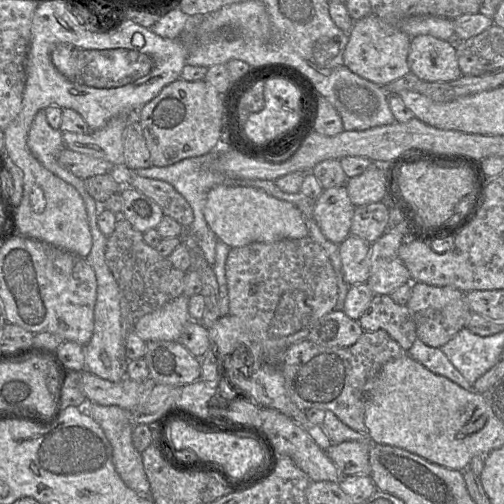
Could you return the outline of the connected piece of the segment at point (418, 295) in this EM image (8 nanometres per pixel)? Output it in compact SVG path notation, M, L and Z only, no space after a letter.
M412 282L411 297L406 306L416 324L417 338L434 348L441 348L462 328L467 328L470 318L465 293L451 286L438 287L422 282Z

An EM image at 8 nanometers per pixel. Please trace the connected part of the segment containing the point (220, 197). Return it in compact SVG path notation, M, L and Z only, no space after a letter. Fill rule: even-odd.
M217 185L207 193L203 214L209 229L230 248L308 236L301 211L294 204L270 196L260 188Z

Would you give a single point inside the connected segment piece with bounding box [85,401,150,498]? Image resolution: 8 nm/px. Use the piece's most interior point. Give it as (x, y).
(117, 424)

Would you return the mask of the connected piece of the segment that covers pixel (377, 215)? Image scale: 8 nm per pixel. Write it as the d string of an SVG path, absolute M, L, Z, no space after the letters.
M381 201L354 209L350 233L370 244L376 242L388 230L389 208Z

